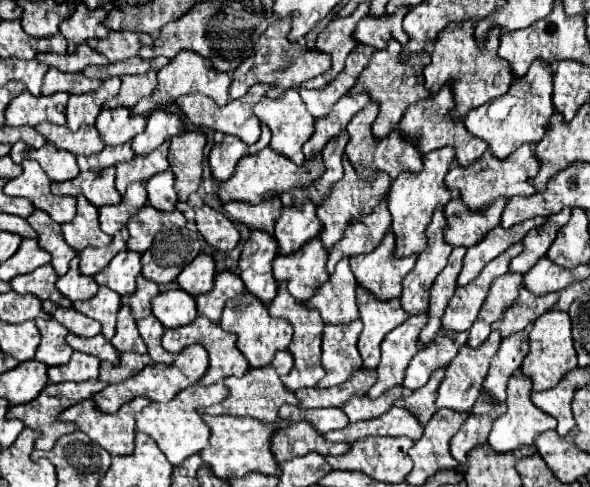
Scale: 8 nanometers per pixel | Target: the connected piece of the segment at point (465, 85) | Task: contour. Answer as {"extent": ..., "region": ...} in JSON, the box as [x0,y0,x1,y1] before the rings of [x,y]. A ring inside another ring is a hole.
{"extent":[424,22,514,118],"region":[[[454,22],[454,26],[446,26],[442,34],[438,34],[434,42],[434,52],[432,52],[432,62],[424,68],[424,78],[426,78],[426,88],[436,94],[448,80],[454,80],[452,92],[456,100],[456,108],[452,110],[454,118],[466,116],[472,108],[482,106],[502,94],[510,88],[514,76],[510,74],[510,66],[506,66],[506,60],[498,58],[498,46],[500,46],[500,34],[498,26],[494,30],[486,32],[486,46],[478,46],[478,40],[474,38],[474,26],[476,22]]]}

